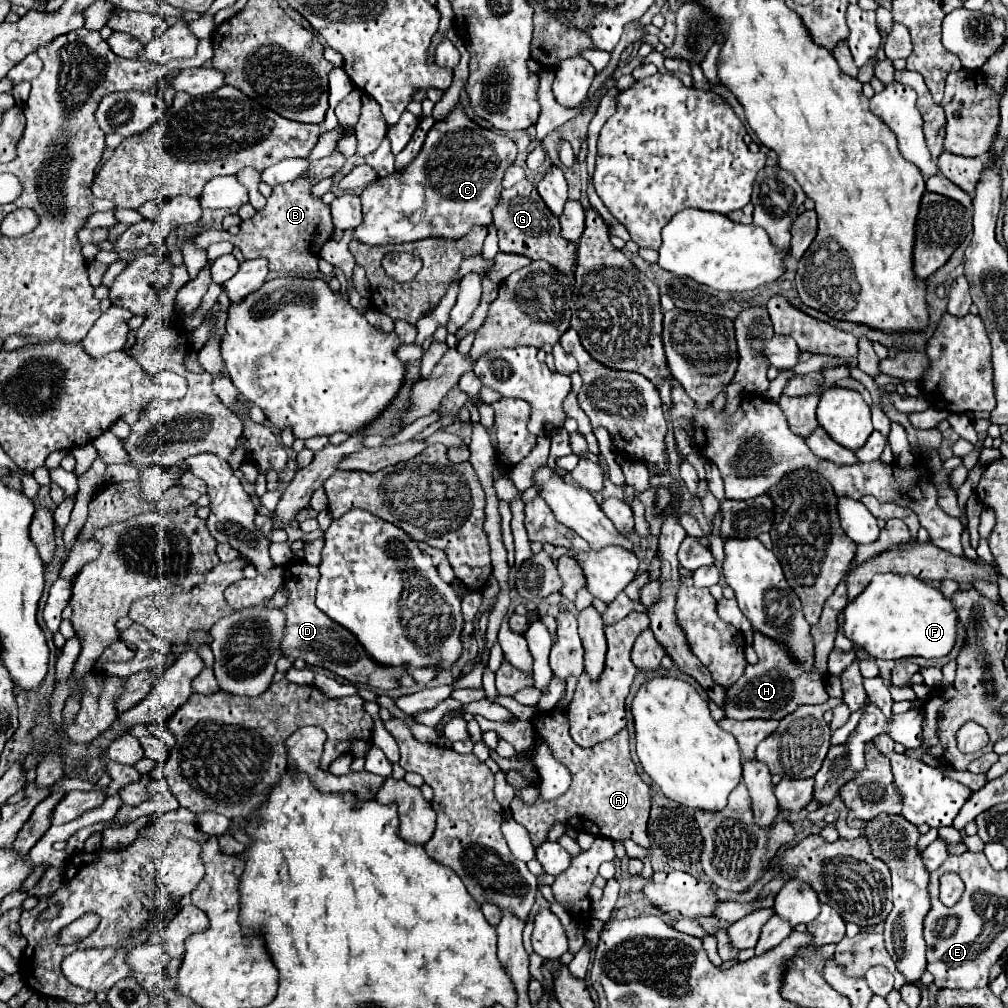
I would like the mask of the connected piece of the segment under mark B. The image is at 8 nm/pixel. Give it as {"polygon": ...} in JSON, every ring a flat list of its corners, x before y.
{"polygon":[[331,155,331,157,323,157,321,161,313,161,309,165,309,169,297,177,295,181,283,183,279,187,273,189,271,197,267,199,267,205,263,211,257,211,255,217,243,221,239,225,239,233,231,235,229,241,241,249,245,259,257,259,257,257,265,257,269,261,269,271,283,271,287,275,309,275,309,273,317,273,317,259,319,259,319,251,317,249,309,249,315,235,321,233,325,229,325,241,329,241,329,233,333,229,331,223,331,213,329,207,321,201,315,199,311,195,311,187,325,179,331,177,333,173,337,173,343,167,345,159,339,155]]}

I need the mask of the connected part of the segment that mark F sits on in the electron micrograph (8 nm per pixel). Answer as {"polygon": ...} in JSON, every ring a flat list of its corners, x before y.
{"polygon":[[893,573,877,575,869,583,869,587,845,607,845,623,843,631,859,649,867,651,875,659,905,659,905,657,925,657,939,659,945,657,955,641,957,641,957,611,951,599,943,597,943,593,931,583,917,581,915,577,897,577]]}

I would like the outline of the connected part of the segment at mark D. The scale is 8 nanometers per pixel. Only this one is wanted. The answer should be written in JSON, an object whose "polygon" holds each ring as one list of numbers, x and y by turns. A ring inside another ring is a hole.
{"polygon":[[303,561,291,565,285,575,285,587,289,591,289,603,283,607,287,615,287,629,285,629,285,641,281,643,283,655,289,659,305,659,309,665,317,665,323,669,329,669,331,673,347,679,349,683,369,685,375,689,391,691,397,689,397,677,405,673,407,669,381,669,381,665,373,665,369,661,369,655,361,645,357,645,357,639,347,631,341,629,335,621,329,621,325,613,321,613,315,605,315,587,319,581,319,569,305,565]]}

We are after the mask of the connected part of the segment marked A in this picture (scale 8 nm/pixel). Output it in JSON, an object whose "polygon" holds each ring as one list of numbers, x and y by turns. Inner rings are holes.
{"polygon":[[565,709,537,711,531,719,535,729,535,737,543,739,551,749,553,757,565,765,571,773,571,785,567,793,563,793,555,801,545,801,539,797,533,805,527,805,519,799,519,795,511,803,511,815,517,823,521,823,529,835,533,847,539,847,547,841,547,835,555,823,569,825,577,831,591,833,595,837,605,837,611,841,635,841,637,845,649,849,647,837,647,821,649,821,649,787,637,773,637,767,629,753,629,733,623,729,613,739,597,743,595,747,583,749,569,735,569,719]]}

